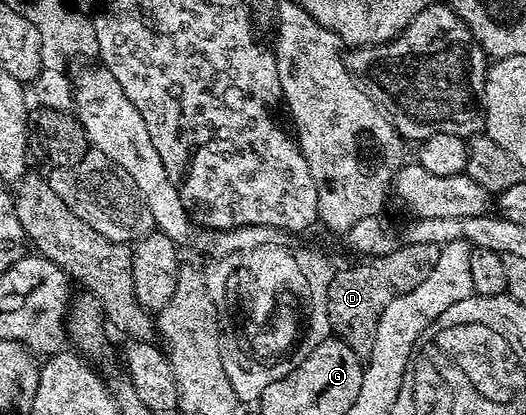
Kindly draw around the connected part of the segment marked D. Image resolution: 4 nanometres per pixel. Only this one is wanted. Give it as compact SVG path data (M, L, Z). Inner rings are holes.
M404 242L397 250L393 250L393 254L363 258L358 261L360 264L355 264L352 268L339 268L334 273L328 288L328 316L332 333L338 339L346 342L360 358L370 356L373 350L373 340L377 334L377 322L381 318L385 306L389 306L389 302L393 302L393 298L413 290L413 286L421 286L421 282L425 282L425 278L429 278L429 270L433 270L433 266L437 266L439 250L440 245L437 244Z

